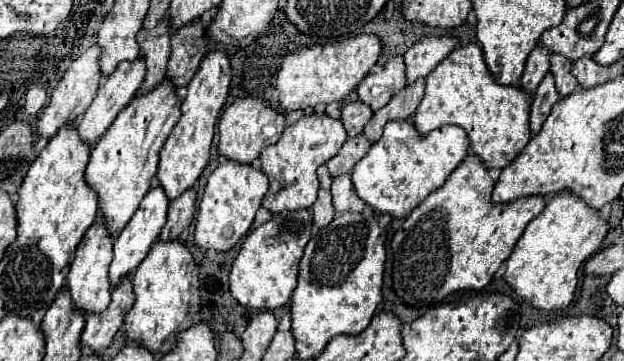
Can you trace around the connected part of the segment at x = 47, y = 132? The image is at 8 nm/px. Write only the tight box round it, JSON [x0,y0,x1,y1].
[35,44,99,140]

